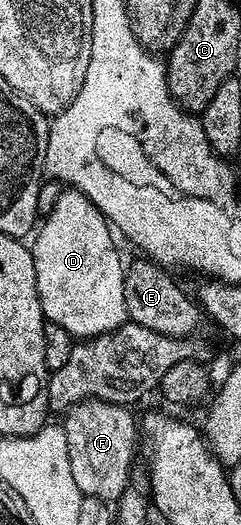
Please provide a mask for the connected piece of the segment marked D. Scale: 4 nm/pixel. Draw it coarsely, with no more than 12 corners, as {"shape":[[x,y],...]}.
{"shape":[[61,189],[30,246],[45,319],[129,321],[113,227]]}

